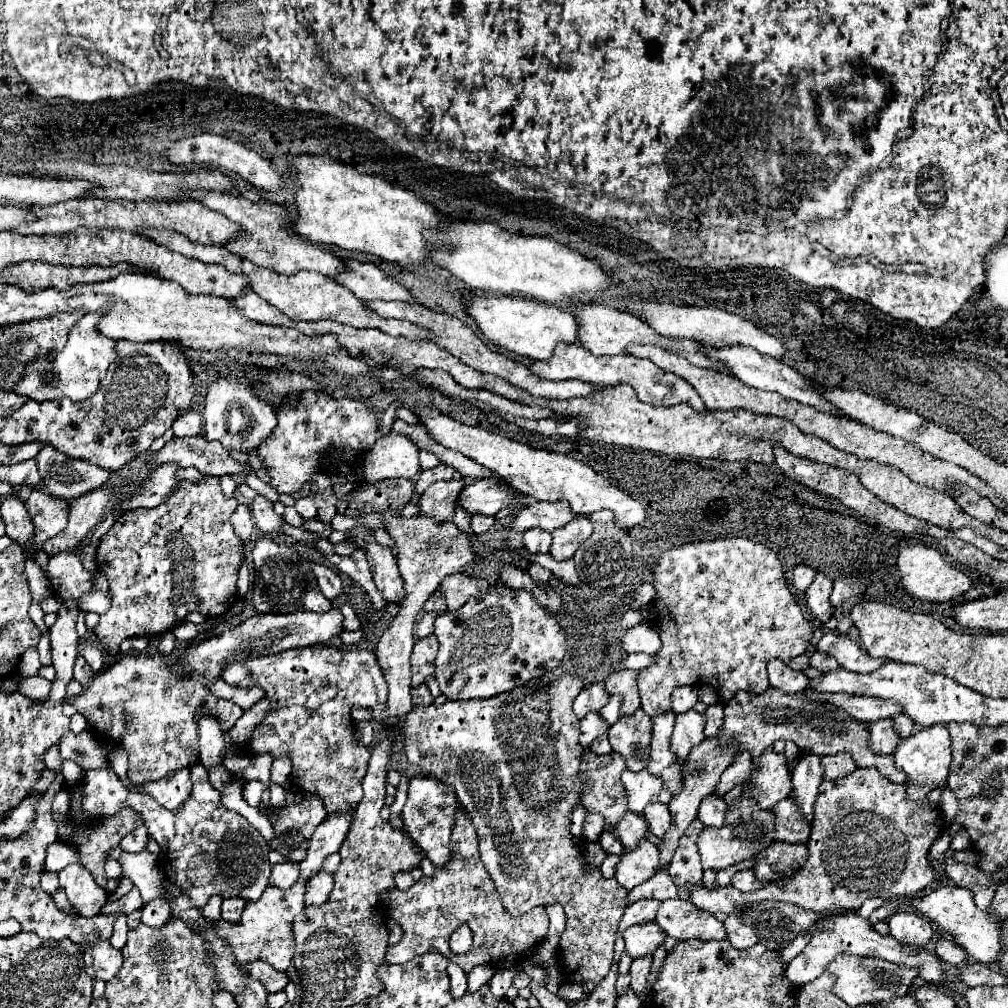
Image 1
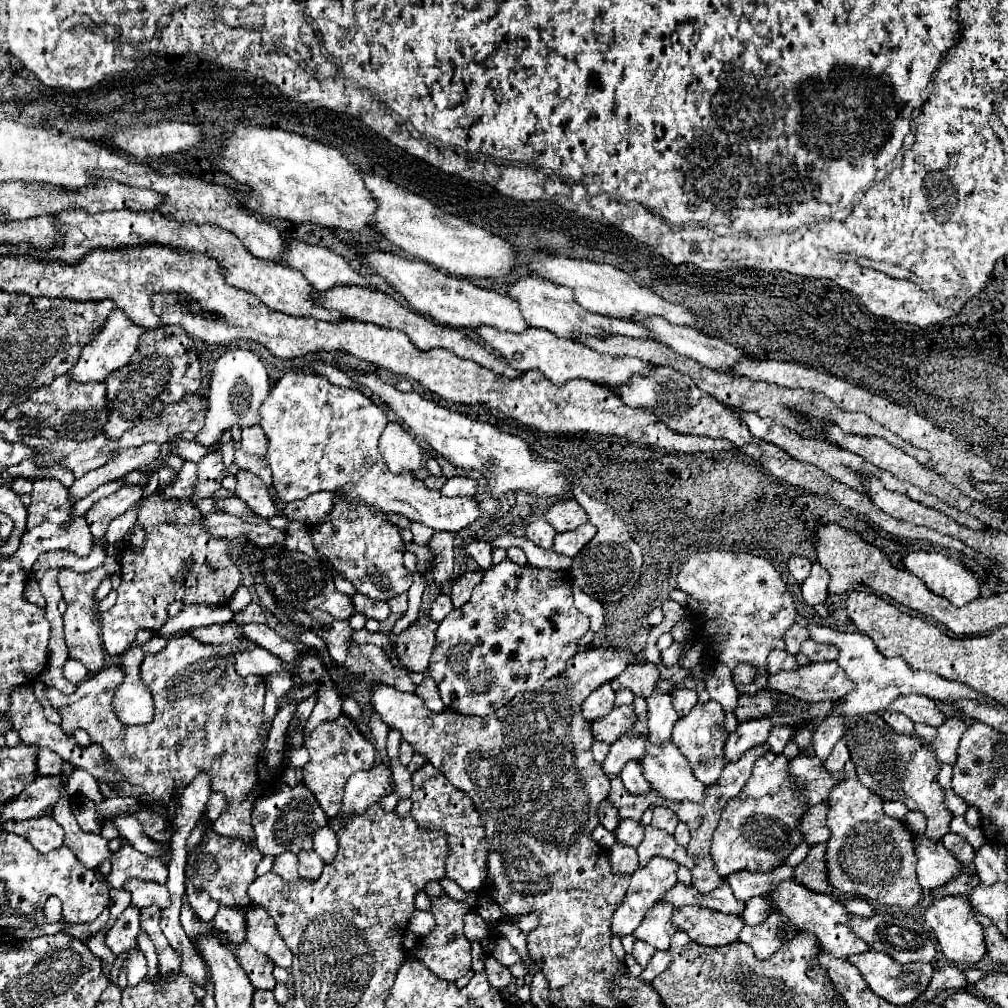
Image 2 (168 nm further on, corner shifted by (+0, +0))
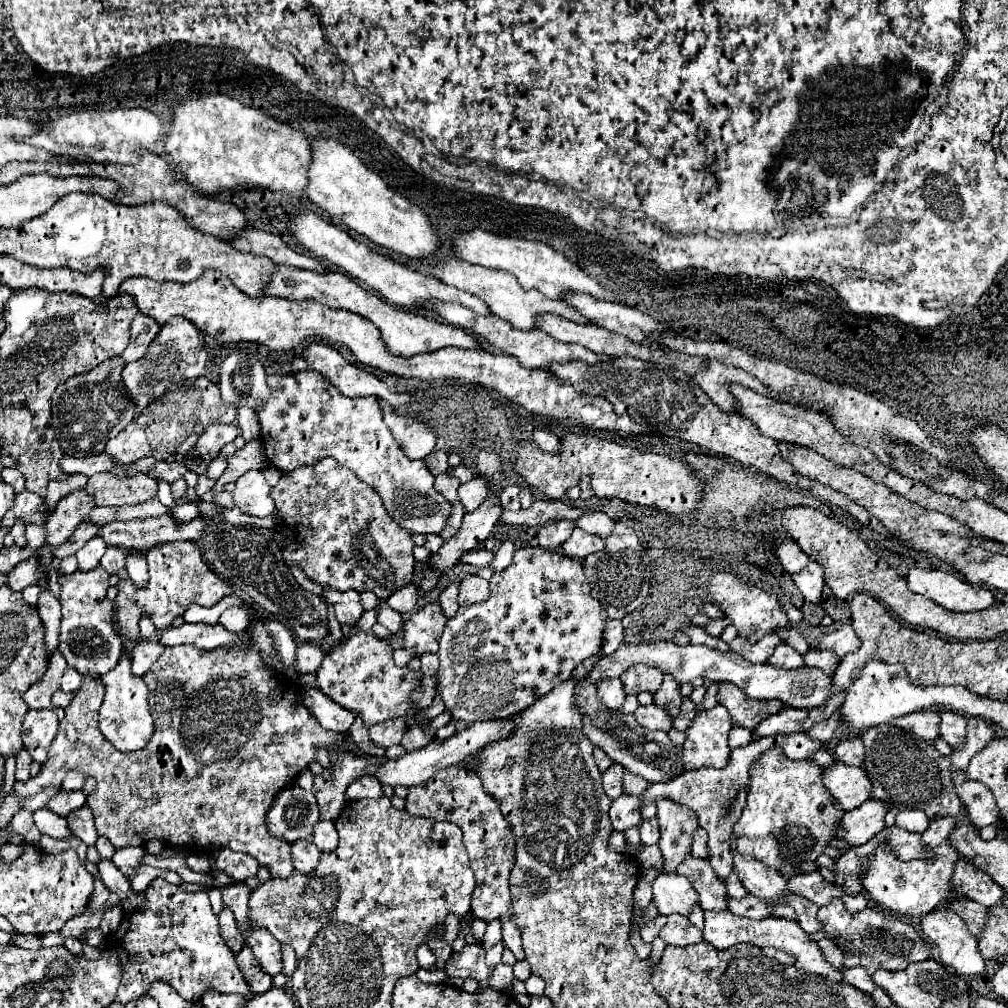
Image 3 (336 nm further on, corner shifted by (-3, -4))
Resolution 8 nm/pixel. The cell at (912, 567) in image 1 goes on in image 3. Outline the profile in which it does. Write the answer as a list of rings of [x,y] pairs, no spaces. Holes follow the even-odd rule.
[[[913,568],[907,574],[907,586],[951,612],[977,612],[995,604],[995,596],[985,586],[973,586],[949,570]]]

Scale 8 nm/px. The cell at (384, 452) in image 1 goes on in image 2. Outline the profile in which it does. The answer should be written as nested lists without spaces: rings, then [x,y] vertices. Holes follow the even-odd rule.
[[[388,422],[380,436],[382,456],[394,474],[402,474],[408,470],[418,470],[422,466],[422,448],[418,442],[398,424]]]

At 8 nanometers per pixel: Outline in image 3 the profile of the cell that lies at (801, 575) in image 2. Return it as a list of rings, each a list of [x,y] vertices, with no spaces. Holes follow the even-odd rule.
[[[781,540],[775,548],[775,556],[779,558],[779,562],[783,564],[783,568],[789,574],[795,574],[797,570],[803,570],[809,562],[807,554],[803,554],[801,548],[793,540]]]

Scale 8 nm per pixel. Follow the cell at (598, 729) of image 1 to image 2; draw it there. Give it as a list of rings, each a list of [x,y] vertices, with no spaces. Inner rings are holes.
[[[620,706],[614,708],[610,714],[596,718],[592,722],[592,736],[598,742],[608,742],[612,744],[618,734],[622,734],[622,730],[626,730],[626,726],[630,726],[630,722],[634,722],[634,708],[632,706]]]

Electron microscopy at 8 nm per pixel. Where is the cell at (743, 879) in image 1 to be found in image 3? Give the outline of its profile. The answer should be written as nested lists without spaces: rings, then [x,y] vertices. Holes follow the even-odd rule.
[[[731,872],[729,876],[727,876],[727,890],[729,890],[729,896],[731,898],[745,898],[749,892],[743,888],[743,884],[741,884],[741,880],[737,878],[737,872]]]

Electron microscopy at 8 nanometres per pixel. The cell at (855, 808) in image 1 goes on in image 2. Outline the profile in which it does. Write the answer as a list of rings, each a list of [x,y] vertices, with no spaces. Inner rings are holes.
[[[850,774],[840,780],[828,800],[828,830],[830,838],[826,842],[826,876],[832,886],[832,894],[836,896],[856,896],[870,904],[898,904],[904,908],[912,908],[922,898],[922,888],[916,878],[916,854],[914,854],[914,834],[910,828],[896,818],[884,814],[882,798],[860,784],[858,776]]]

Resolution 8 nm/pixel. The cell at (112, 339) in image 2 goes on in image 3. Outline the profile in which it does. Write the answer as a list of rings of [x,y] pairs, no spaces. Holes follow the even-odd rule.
[[[139,312],[131,324],[131,340],[129,340],[129,346],[125,348],[125,352],[121,354],[123,360],[127,364],[139,360],[145,354],[147,346],[153,342],[153,338],[159,334],[159,330],[161,330],[161,326],[153,318]]]

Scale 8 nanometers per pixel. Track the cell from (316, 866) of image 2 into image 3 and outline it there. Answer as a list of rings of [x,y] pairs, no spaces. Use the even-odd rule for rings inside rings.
[[[297,840],[291,844],[293,866],[295,866],[295,870],[301,870],[303,874],[309,874],[309,870],[315,870],[319,856],[321,856],[321,852],[317,850],[317,846],[313,842]]]

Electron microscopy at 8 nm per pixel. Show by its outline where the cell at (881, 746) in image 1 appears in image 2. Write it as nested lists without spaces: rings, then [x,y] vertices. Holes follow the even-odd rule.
[[[886,710],[886,714],[884,714],[882,718],[884,718],[884,722],[886,722],[896,734],[906,734],[906,736],[912,736],[912,734],[914,734],[914,722],[912,722],[910,718],[906,718],[904,714]]]

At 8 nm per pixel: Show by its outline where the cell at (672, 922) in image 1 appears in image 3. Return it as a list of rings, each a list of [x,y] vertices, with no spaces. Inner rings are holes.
[[[707,910],[705,912],[705,930],[703,930],[703,940],[713,944],[717,950],[725,950],[725,948],[731,948],[739,942],[747,942],[747,944],[753,944],[753,946],[759,946],[759,948],[765,948],[765,946],[773,946],[777,950],[785,950],[785,952],[791,952],[797,962],[795,966],[803,972],[813,972],[813,974],[819,974],[819,976],[825,976],[833,982],[843,982],[843,974],[839,968],[833,968],[825,956],[821,954],[819,946],[815,942],[809,940],[809,934],[803,932],[803,928],[795,922],[795,920],[787,920],[787,918],[777,918],[777,916],[769,916],[769,918],[763,918],[763,920],[749,920],[749,918],[741,918],[741,916],[735,916],[735,914],[729,914],[729,912],[711,912]]]

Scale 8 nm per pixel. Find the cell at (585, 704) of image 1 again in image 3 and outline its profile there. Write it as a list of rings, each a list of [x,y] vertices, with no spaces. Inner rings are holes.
[[[613,678],[613,680],[603,680],[599,682],[599,696],[603,700],[603,704],[607,708],[613,708],[613,710],[619,710],[625,702],[625,692],[623,692],[623,684]]]

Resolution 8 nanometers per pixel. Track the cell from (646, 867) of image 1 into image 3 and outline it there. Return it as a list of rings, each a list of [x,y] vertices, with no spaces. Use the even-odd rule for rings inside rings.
[[[659,874],[653,882],[653,900],[657,902],[659,914],[665,914],[665,916],[669,916],[669,914],[689,916],[691,910],[695,906],[699,906],[699,894],[691,886],[691,882],[681,874]]]

